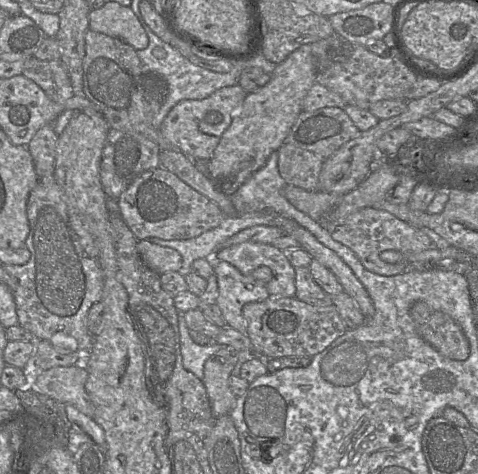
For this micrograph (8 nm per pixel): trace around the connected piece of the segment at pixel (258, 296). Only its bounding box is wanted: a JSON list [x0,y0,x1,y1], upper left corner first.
[213,260,272,334]

